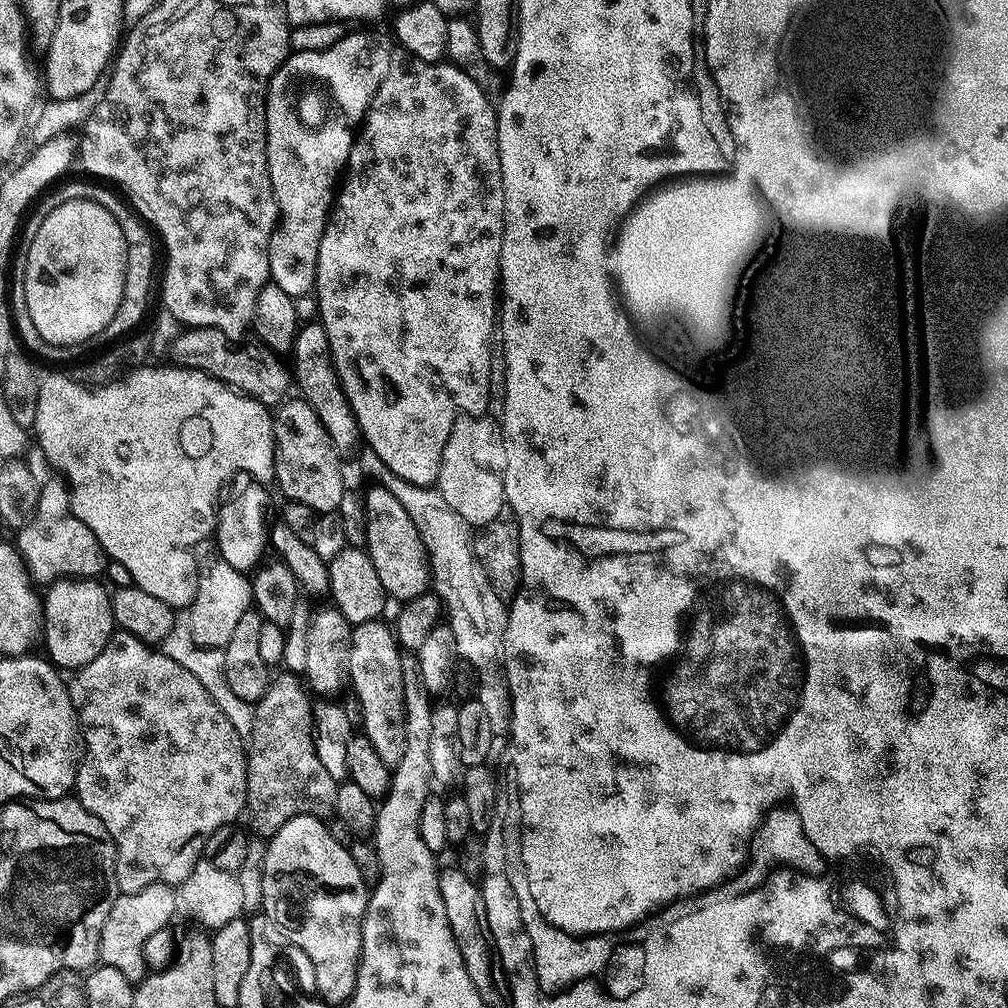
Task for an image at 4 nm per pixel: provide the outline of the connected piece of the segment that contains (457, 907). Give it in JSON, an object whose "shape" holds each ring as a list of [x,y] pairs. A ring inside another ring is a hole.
{"shape":[[[452,866],[440,872],[440,889],[442,902],[446,902],[446,918],[450,922],[450,930],[454,934],[456,944],[460,947],[466,970],[474,986],[480,991],[481,998],[489,1002],[495,1001],[496,980],[492,977],[494,956],[490,951],[490,940],[486,935],[485,925],[482,923],[481,885],[477,881],[466,878],[466,874],[462,874],[459,866]]]}

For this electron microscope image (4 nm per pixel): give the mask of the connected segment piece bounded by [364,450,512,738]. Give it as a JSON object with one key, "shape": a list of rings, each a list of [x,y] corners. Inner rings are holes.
{"shape":[[[371,450],[365,451],[364,468],[376,479],[373,481],[379,487],[390,490],[390,494],[394,494],[394,498],[406,506],[406,514],[414,518],[414,526],[418,526],[418,534],[428,551],[431,587],[446,609],[447,627],[454,630],[456,655],[476,671],[479,684],[475,699],[482,702],[486,715],[490,717],[493,737],[500,738],[512,726],[512,699],[502,667],[508,608],[505,601],[494,594],[494,586],[490,586],[484,567],[476,561],[472,549],[473,529],[447,505],[435,487],[423,488],[398,478]]]}

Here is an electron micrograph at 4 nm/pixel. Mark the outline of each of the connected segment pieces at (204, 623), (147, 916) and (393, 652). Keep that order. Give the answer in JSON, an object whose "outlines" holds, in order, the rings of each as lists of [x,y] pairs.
{"outlines":[[[[209,538],[192,547],[196,559],[198,586],[186,612],[190,634],[201,648],[223,648],[230,642],[234,625],[253,607],[252,581],[245,573],[234,570],[218,550],[215,539]]],[[[151,884],[146,886],[146,890],[117,896],[102,926],[99,963],[114,966],[114,970],[122,970],[122,974],[126,974],[130,981],[143,980],[149,971],[148,964],[144,961],[144,947],[151,936],[152,939],[159,937],[161,930],[173,923],[171,920],[176,908],[178,912],[178,892],[170,884]]],[[[383,619],[371,620],[365,624],[357,624],[352,629],[352,645],[350,646],[350,658],[348,659],[348,679],[350,688],[353,688],[354,696],[361,700],[365,715],[363,735],[370,738],[374,750],[378,750],[378,756],[382,762],[395,766],[402,758],[402,752],[406,750],[406,726],[404,725],[404,695],[402,694],[402,655],[401,645],[396,639],[395,631],[384,625]]]]}

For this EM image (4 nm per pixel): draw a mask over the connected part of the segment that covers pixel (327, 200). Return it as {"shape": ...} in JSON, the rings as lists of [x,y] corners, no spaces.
{"shape":[[[349,31],[341,40],[334,42],[330,50],[292,52],[284,61],[284,65],[268,81],[268,95],[264,97],[268,173],[280,211],[276,230],[268,244],[268,261],[270,273],[274,274],[277,281],[312,282],[316,279],[318,246],[322,242],[324,228],[328,225],[328,218],[334,207],[338,181],[348,163],[354,129],[363,121],[372,96],[380,85],[382,72],[376,67],[383,56],[384,48],[374,37],[367,36],[364,32]]]}

